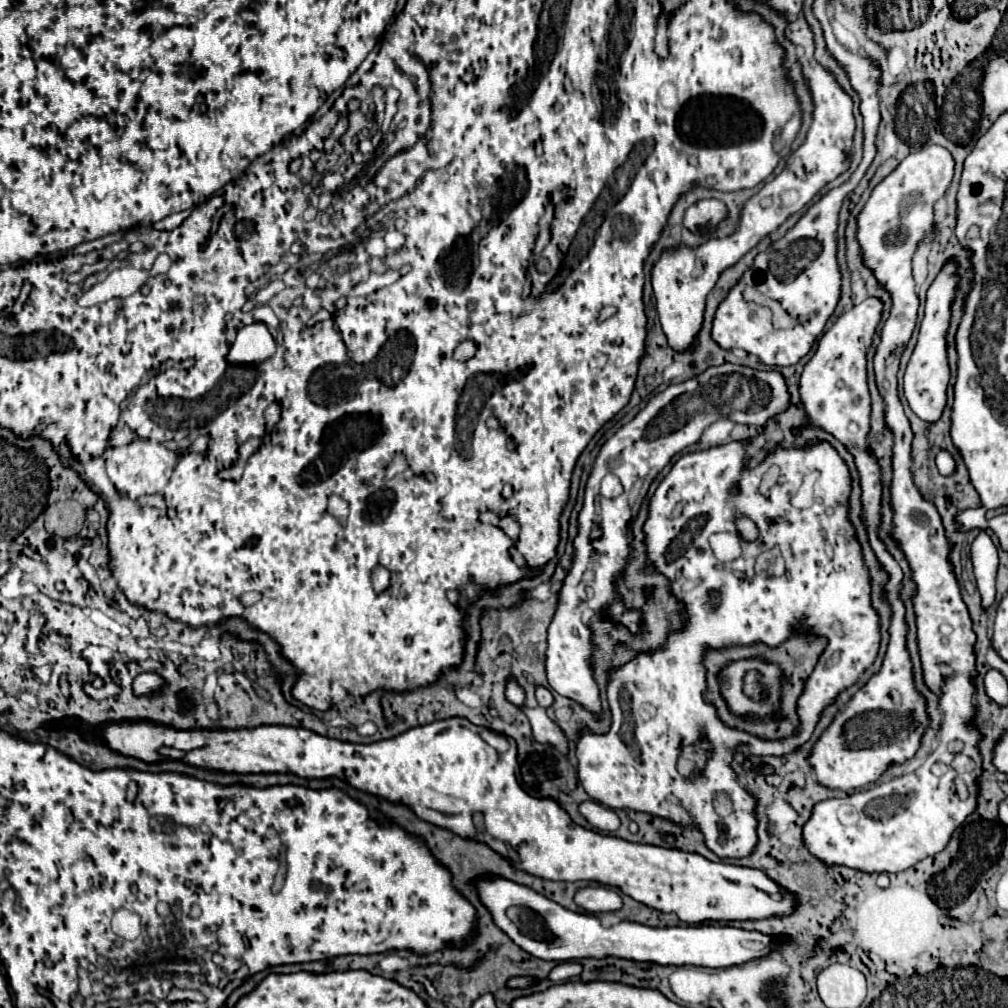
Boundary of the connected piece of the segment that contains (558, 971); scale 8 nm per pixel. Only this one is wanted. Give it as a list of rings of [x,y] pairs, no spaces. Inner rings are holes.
[[[576,961],[559,962],[549,973],[548,978],[551,981],[561,982],[572,977],[578,977],[582,971],[582,965]]]

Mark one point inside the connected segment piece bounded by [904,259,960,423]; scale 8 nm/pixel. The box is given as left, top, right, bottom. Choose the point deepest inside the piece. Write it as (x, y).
(927, 376)

